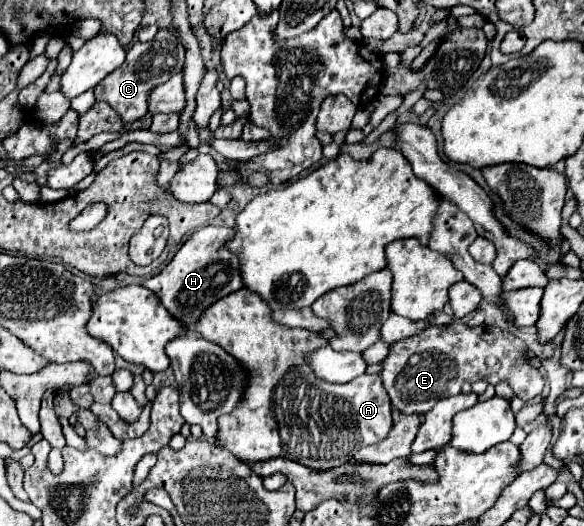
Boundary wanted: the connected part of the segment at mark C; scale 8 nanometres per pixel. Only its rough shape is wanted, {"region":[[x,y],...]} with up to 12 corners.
{"region":[[159,27],[137,41],[99,87],[123,121],[149,111],[149,93],[183,71],[183,43]]}

